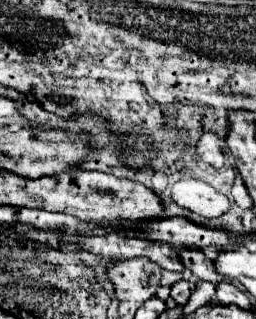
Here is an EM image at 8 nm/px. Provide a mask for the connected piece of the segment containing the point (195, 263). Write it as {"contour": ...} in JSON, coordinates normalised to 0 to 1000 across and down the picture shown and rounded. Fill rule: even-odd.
{"contour":[[[711,777],[703,784],[703,815],[719,821],[719,840],[734,840],[750,859],[766,859],[781,878],[813,884],[867,884],[867,865],[844,859],[828,815],[773,777]]]}

